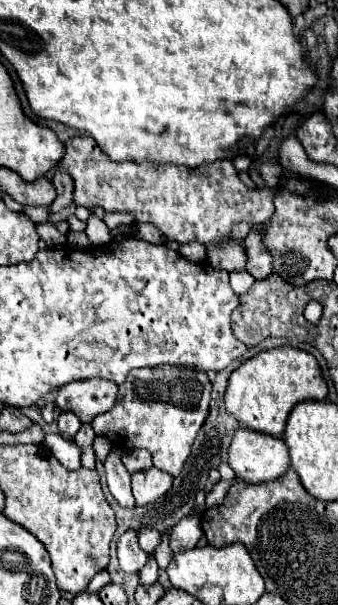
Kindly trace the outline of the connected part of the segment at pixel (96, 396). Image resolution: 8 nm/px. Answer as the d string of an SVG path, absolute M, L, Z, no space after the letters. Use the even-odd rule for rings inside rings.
M103 378L71 382L61 386L55 404L61 410L71 410L81 422L91 422L97 414L111 410L117 402L117 384Z

